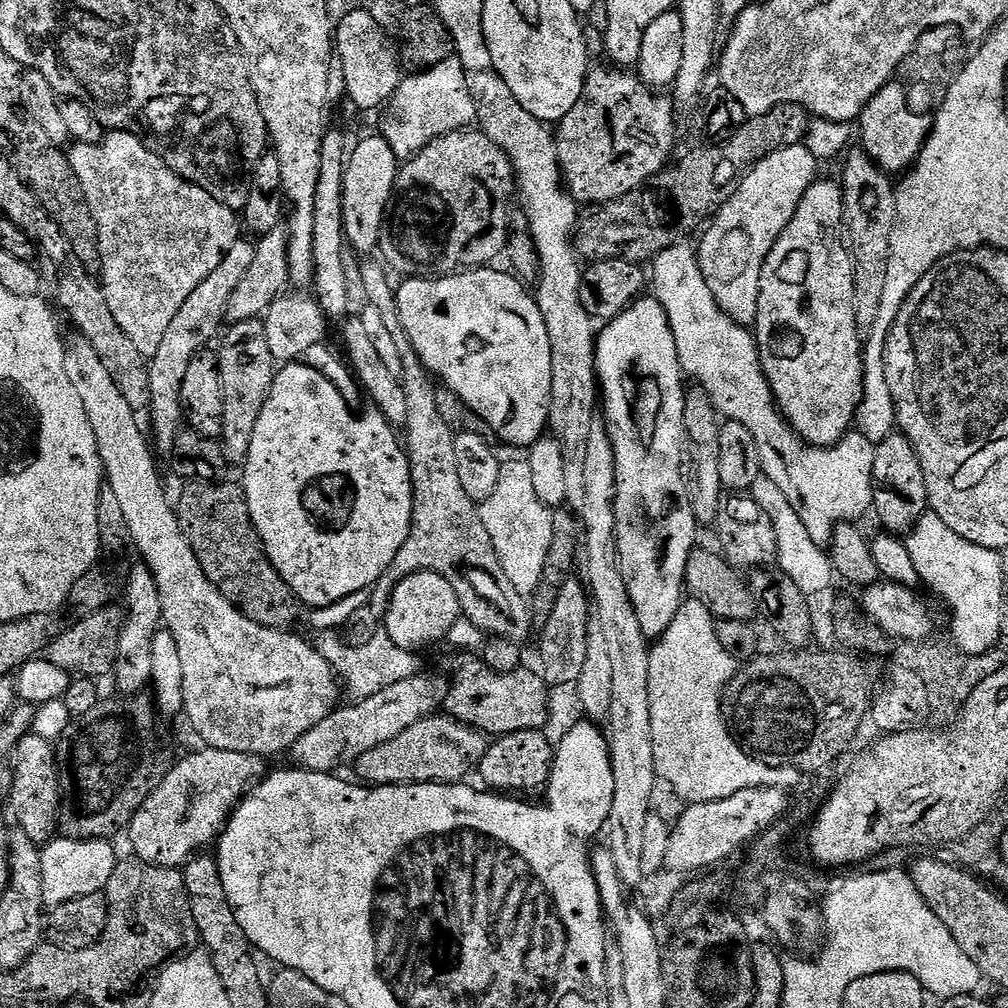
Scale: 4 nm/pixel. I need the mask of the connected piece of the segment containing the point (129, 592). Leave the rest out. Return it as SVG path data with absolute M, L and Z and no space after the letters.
M136 562L132 573L128 576L128 589L123 589L122 600L126 605L124 624L120 627L120 637L116 647L116 676L117 693L135 696L137 692L145 691L152 684L152 666L154 655L154 638L164 623L162 614L162 594L158 594L158 582L154 582L154 574L143 562Z

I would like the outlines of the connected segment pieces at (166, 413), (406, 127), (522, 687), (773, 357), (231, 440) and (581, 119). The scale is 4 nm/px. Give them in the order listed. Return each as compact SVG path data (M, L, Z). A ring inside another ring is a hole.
M237 238L234 246L226 250L222 262L218 262L218 270L209 274L202 281L202 286L182 302L182 310L174 314L174 322L166 330L162 342L158 345L158 354L150 357L148 373L150 374L150 419L152 419L152 432L154 444L164 451L171 453L176 436L182 431L186 420L184 403L182 402L182 381L186 379L186 370L197 352L203 352L209 347L212 339L221 335L228 319L230 298L234 298L234 290L242 283L242 278L250 271L250 266L256 257L256 245L251 239ZM156 435L156 440L155 436ZM157 444L157 445L156 445Z
M455 58L438 62L438 66L425 68L403 77L392 99L383 109L382 135L396 155L397 161L407 162L418 155L430 142L451 132L468 130L476 124L474 98L466 86L466 70Z
M460 654L456 658L452 664L456 673L450 676L448 686L447 715L477 728L489 738L543 729L548 718L550 685L539 671L531 672L527 666L521 666L512 672L495 672L484 665L479 655Z
M817 179L815 184L806 190L802 202L798 202L798 210L794 210L794 218L786 230L782 230L782 238L774 242L774 250L766 258L766 266L762 266L762 282L758 290L758 318L754 325L756 347L760 349L760 365L776 395L776 403L783 419L794 432L811 444L813 448L829 448L848 435L853 427L852 419L860 412L860 402L864 399L864 353L862 351L862 333L856 325L854 314L854 274L856 265L852 263L852 253L846 243L846 225L844 223L844 190L839 183L832 180Z
M263 319L247 320L231 325L223 333L223 340L224 345L218 348L224 399L224 421L220 440L225 461L229 465L240 466L250 454L254 426L258 426L262 406L266 406L266 398L270 398L270 390L274 386L274 378L278 371L278 361L274 358L274 354L270 354L270 342L266 340Z
M602 66L593 67L596 69L583 77L580 97L578 102L574 102L574 110L570 110L570 114L558 122L554 132L560 171L564 173L568 193L584 206L617 200L655 181L669 167L668 159L676 148L677 109L673 101L664 97L667 95L657 94L649 88L635 71L620 66L598 67Z

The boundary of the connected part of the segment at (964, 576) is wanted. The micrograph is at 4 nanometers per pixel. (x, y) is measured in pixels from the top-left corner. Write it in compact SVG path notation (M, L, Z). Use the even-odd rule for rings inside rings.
M931 510L907 533L906 543L921 581L928 583L952 607L952 636L963 655L982 655L995 647L1001 638L1002 610L1006 606L1001 553L966 542L962 534L954 534Z

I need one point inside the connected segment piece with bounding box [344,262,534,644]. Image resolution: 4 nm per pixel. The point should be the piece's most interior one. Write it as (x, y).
(446, 536)

